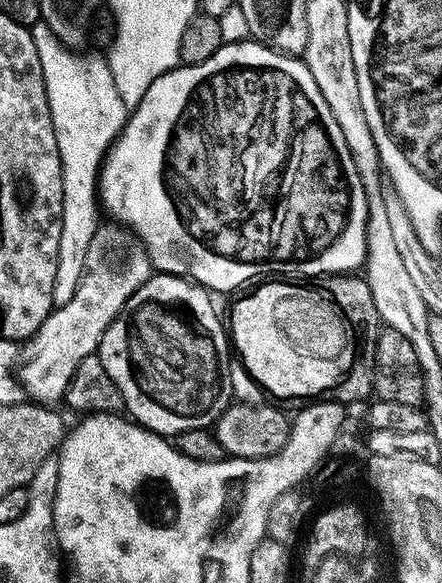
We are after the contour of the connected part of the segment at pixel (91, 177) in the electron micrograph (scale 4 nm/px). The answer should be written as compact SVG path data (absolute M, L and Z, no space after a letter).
M43 22L32 25L31 31L35 50L39 50L39 62L43 62L43 78L57 139L57 159L65 183L65 225L59 250L59 274L53 291L54 305L61 308L75 298L86 274L88 247L99 227L101 166L128 124L131 110L123 102L119 86L115 86L115 74L111 74L111 66L104 55L81 56L85 54L65 47Z

